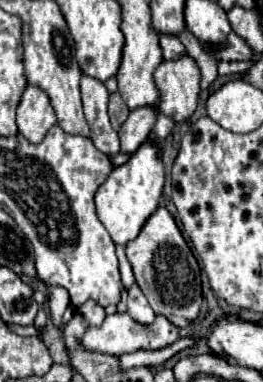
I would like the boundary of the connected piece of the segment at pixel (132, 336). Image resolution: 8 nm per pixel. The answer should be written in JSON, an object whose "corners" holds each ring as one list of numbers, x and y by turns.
{"corners":[[115,313,115,315,107,317,101,327,87,329,87,333,81,337,81,343,91,351,123,355,123,353,133,353,139,349,161,349,165,345,171,345,177,339,179,339,179,329,167,317,157,315,153,325,141,325,141,323,133,321,133,317,129,317,129,313]]}

